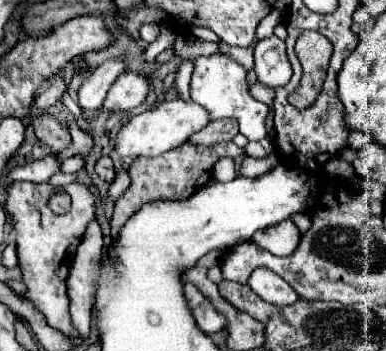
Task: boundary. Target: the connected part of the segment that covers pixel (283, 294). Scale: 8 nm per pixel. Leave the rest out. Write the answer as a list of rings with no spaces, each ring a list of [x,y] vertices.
[[[255,269],[247,283],[255,295],[259,295],[265,303],[271,305],[293,305],[299,299],[297,293],[289,287],[289,283],[285,283],[281,277],[277,277],[277,273],[269,269]]]

